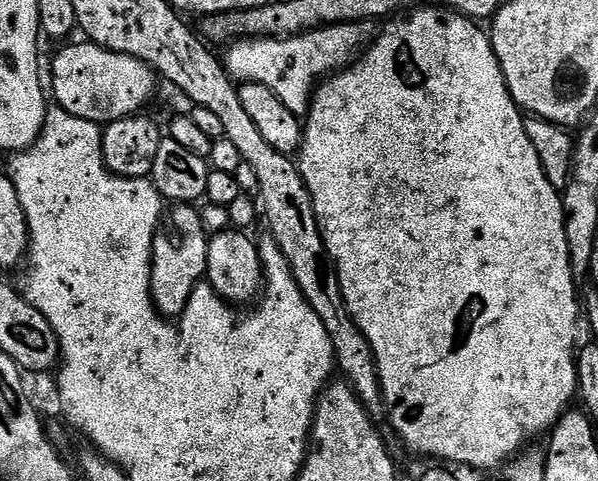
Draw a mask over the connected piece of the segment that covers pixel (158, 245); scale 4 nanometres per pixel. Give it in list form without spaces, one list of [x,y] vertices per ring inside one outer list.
[[[177,203],[162,216],[153,240],[153,266],[151,267],[151,295],[158,313],[166,319],[176,319],[187,307],[191,291],[206,280],[207,247],[205,221],[189,203]]]

